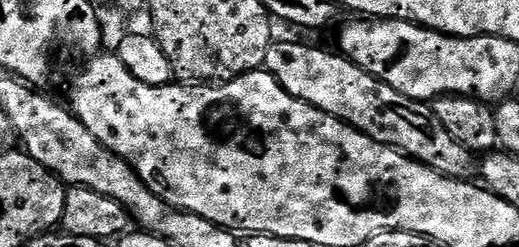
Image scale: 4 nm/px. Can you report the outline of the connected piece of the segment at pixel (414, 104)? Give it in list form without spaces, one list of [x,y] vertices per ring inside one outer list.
[[[274,41],[266,53],[263,70],[269,71],[278,85],[282,85],[282,89],[295,99],[341,119],[366,137],[393,147],[446,177],[468,179],[471,171],[473,174],[473,152],[467,151],[463,143],[454,141],[454,137],[446,133],[442,121],[434,117],[427,102],[398,93],[381,79],[366,73],[366,69],[351,63],[344,55],[332,51],[307,47],[304,43]]]

